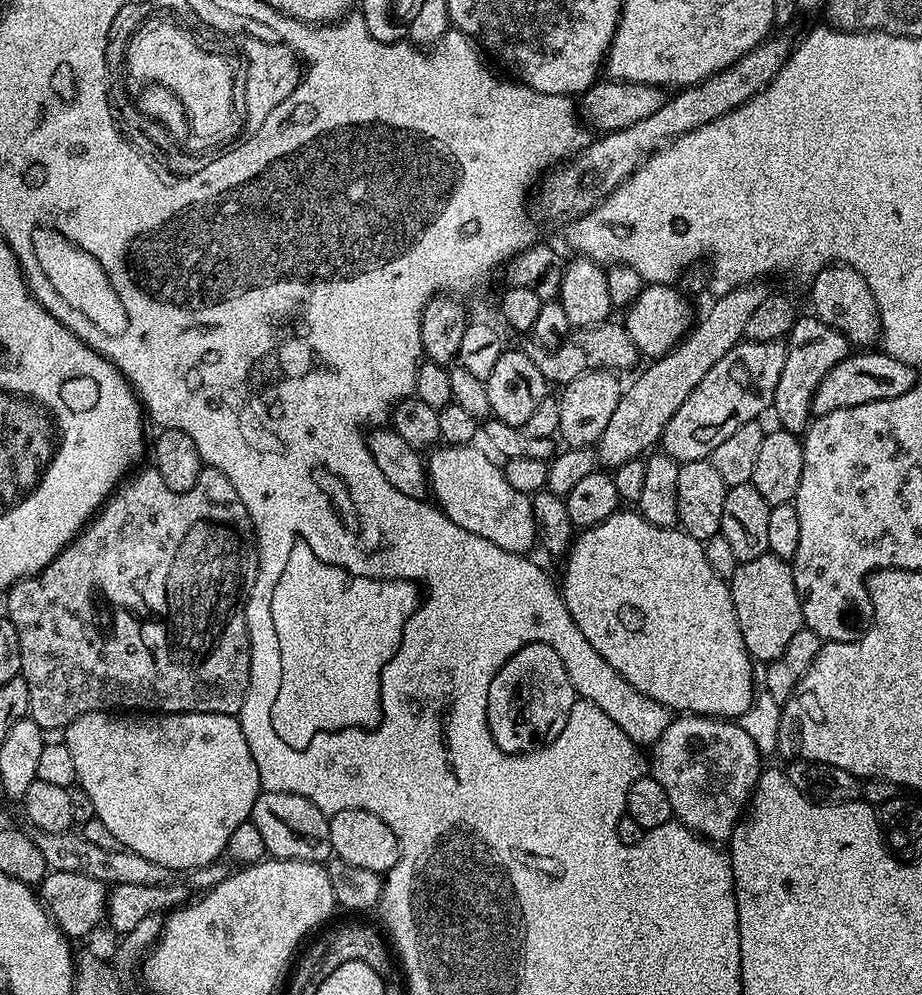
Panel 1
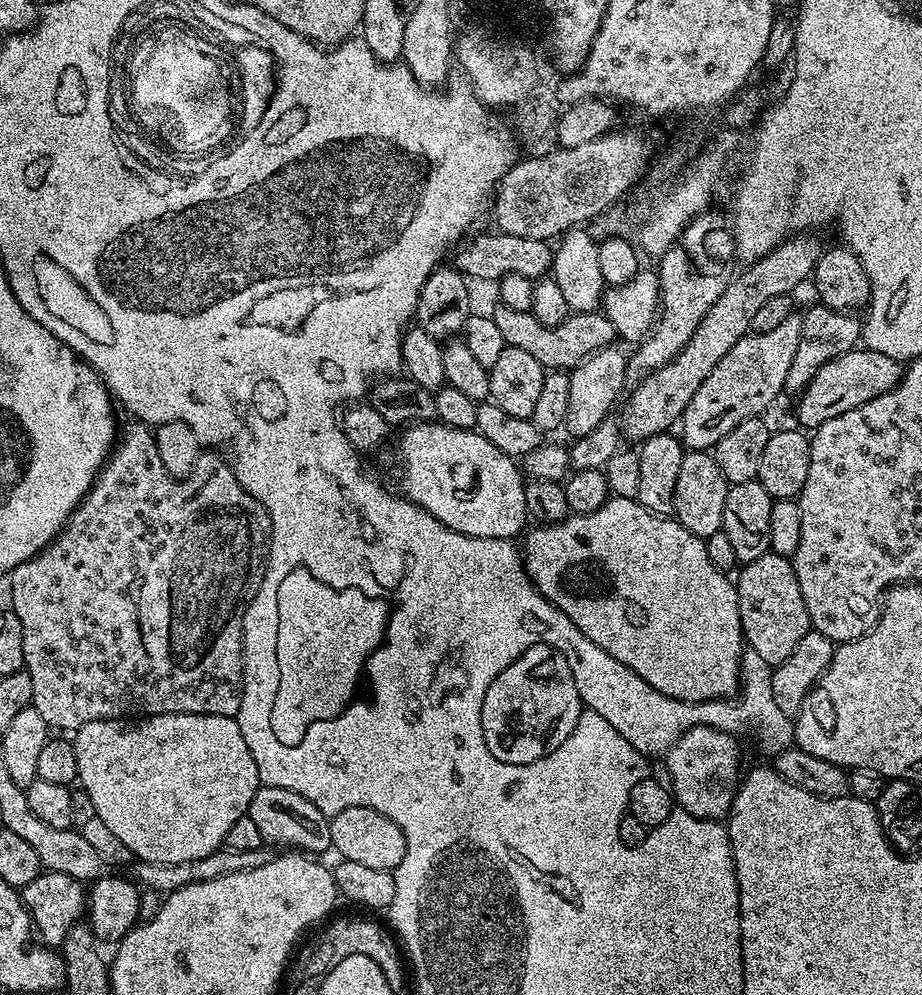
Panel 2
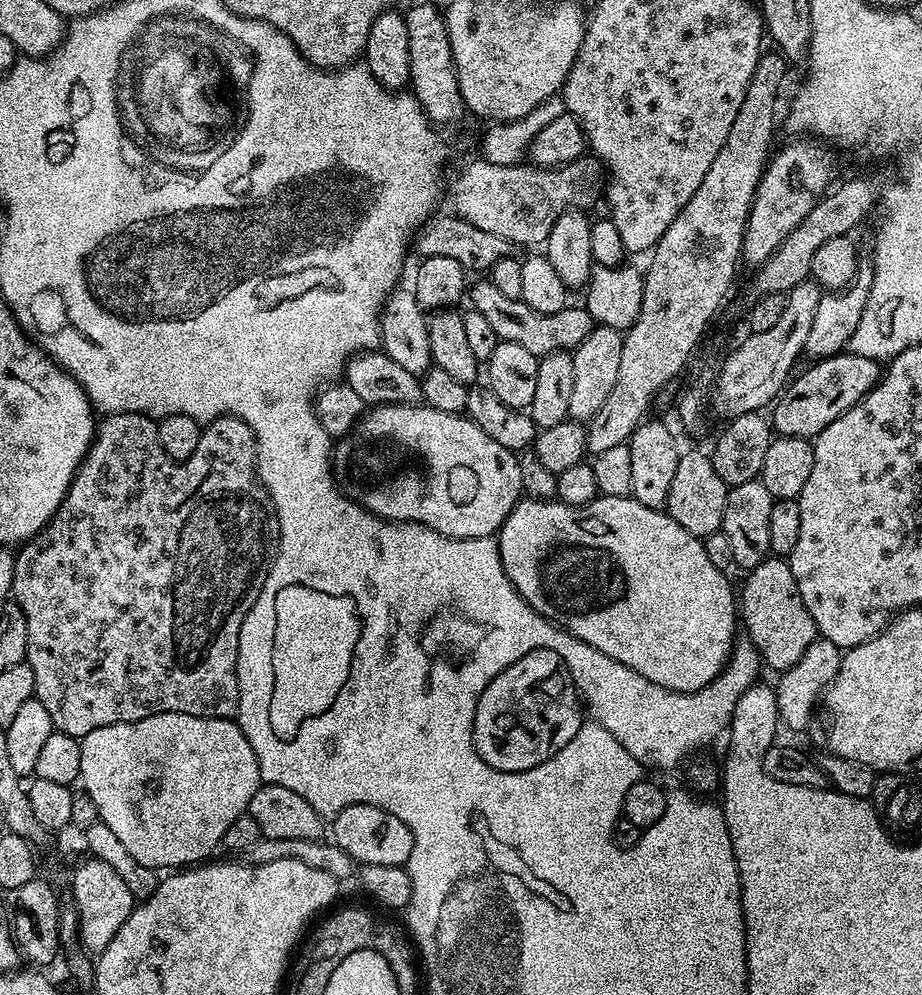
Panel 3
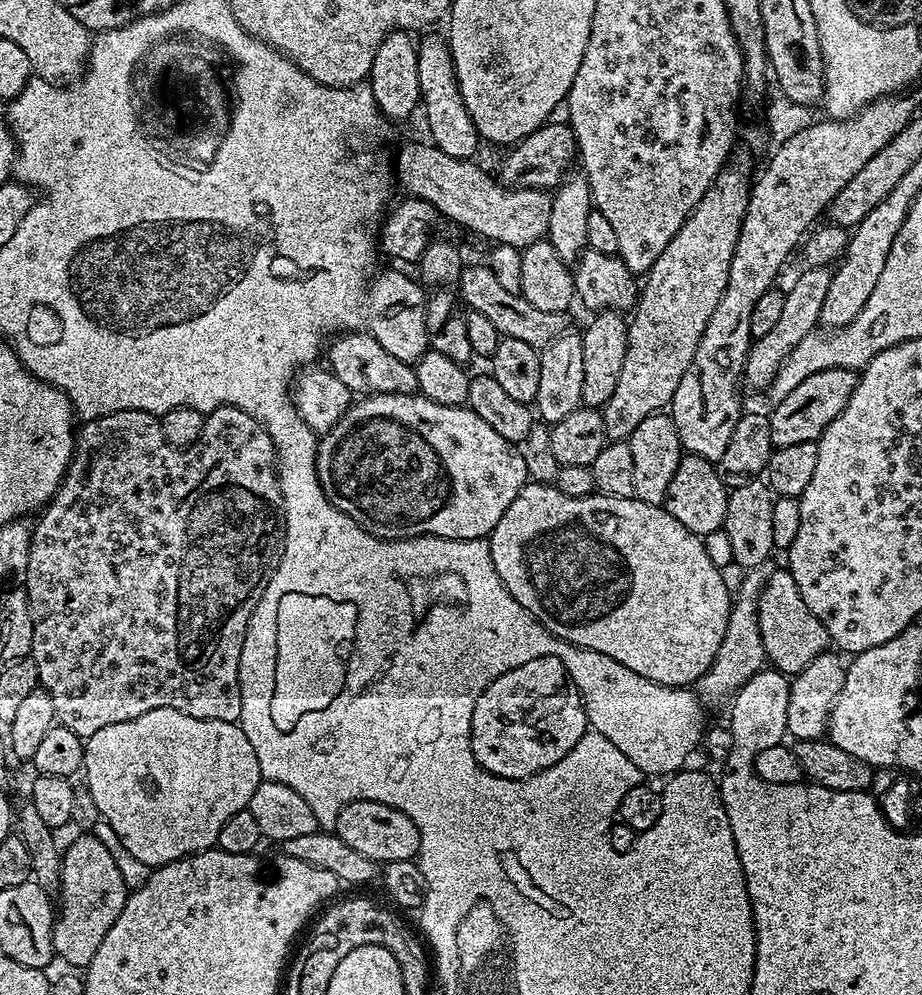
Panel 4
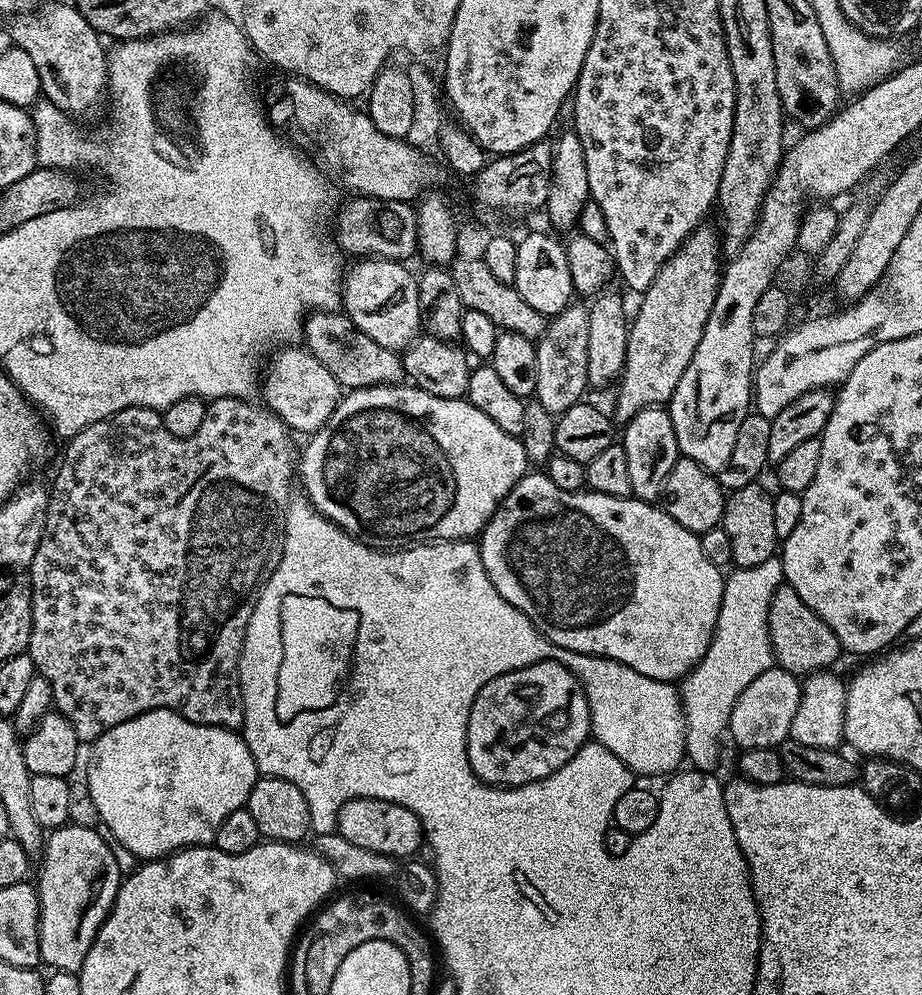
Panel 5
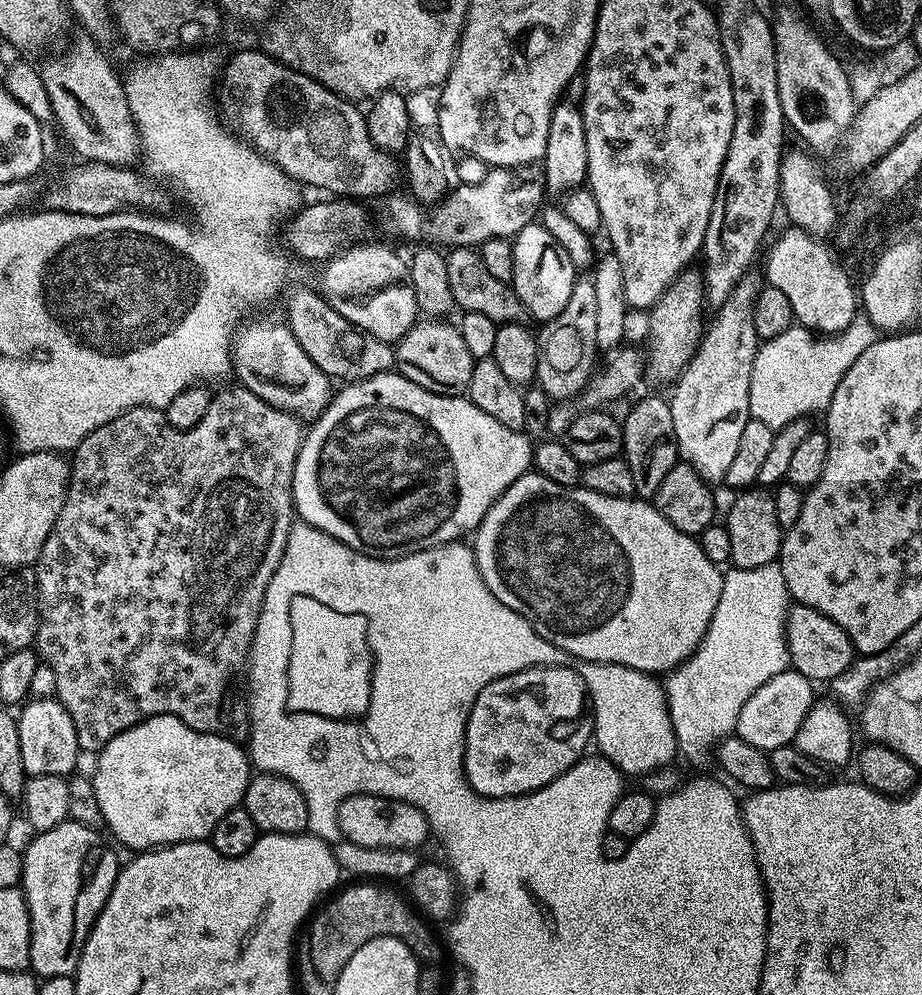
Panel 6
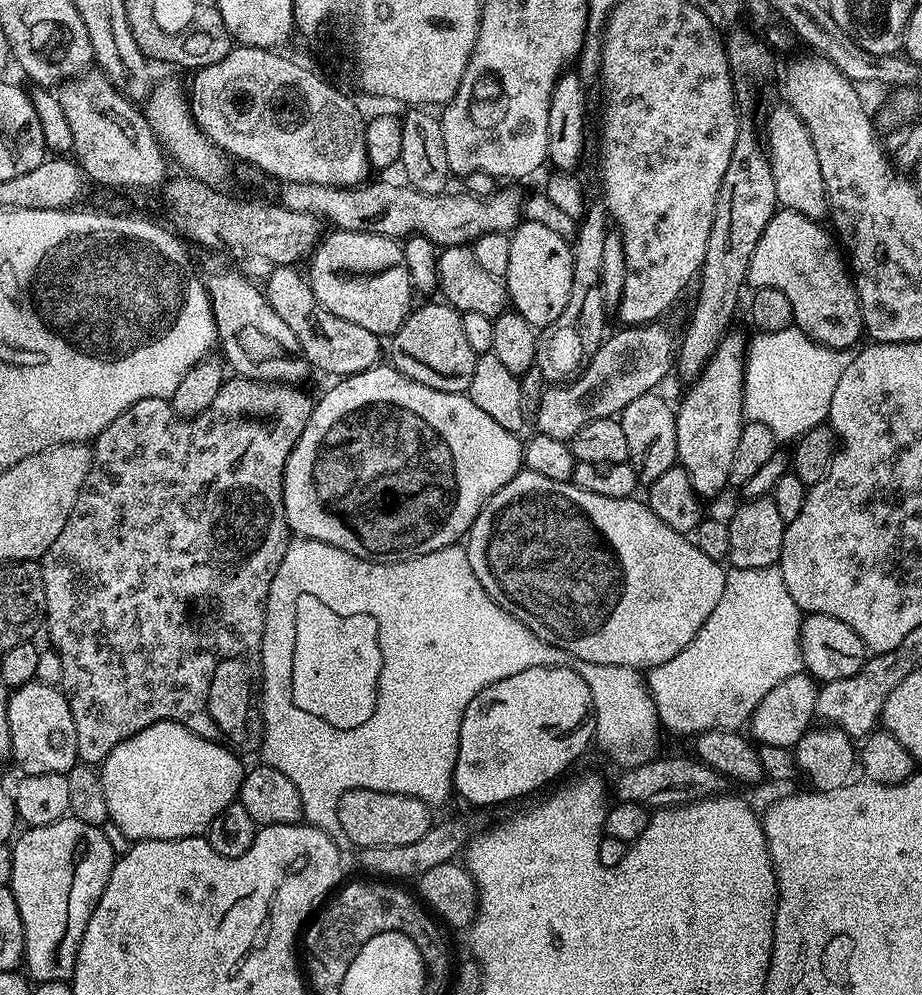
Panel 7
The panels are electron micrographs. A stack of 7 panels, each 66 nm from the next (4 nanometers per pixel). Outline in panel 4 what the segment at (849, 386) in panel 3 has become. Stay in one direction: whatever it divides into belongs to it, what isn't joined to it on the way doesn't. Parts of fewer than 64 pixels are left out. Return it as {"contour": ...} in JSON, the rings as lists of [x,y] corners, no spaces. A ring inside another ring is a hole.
{"contour":[[[851,368],[818,370],[818,374],[810,374],[810,378],[798,382],[798,386],[794,386],[786,398],[775,401],[773,408],[776,409],[768,416],[773,449],[819,440],[826,426],[830,426],[830,422],[842,414],[846,402],[850,402],[857,379],[857,373]]]}

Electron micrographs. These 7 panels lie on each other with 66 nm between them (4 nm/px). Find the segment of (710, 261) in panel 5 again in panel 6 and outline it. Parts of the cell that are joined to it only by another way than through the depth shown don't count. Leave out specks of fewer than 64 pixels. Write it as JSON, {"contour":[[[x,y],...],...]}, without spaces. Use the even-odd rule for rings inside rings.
{"contour":[[[685,270],[664,292],[664,297],[647,313],[648,350],[646,349],[646,376],[649,380],[675,381],[684,371],[700,339],[706,331],[706,320],[700,315],[706,312],[704,278],[699,271]]]}

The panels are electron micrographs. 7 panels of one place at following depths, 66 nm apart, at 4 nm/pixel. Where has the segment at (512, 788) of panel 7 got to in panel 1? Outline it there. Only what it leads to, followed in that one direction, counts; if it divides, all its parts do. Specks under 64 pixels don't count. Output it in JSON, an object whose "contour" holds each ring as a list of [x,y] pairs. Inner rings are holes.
{"contour":[[[527,644],[494,674],[488,691],[488,729],[503,752],[531,752],[558,738],[578,697],[555,649]]]}

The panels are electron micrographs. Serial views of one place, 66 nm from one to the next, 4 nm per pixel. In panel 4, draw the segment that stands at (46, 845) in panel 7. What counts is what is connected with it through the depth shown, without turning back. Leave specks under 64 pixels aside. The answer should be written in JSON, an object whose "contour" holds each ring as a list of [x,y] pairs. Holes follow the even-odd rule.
{"contour":[[[80,834],[68,849],[63,849],[58,911],[52,926],[52,950],[69,964],[69,969],[87,969],[98,946],[102,946],[102,938],[106,938],[106,930],[118,922],[118,914],[122,914],[126,906],[129,891],[114,858],[110,858],[110,850],[98,842],[95,834]]]}

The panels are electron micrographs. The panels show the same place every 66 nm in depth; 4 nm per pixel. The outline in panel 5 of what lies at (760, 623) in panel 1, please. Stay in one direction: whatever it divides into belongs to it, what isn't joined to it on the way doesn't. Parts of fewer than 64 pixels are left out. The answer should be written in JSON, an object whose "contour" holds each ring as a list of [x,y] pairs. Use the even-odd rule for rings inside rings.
{"contour":[[[786,582],[780,585],[780,589],[774,594],[768,611],[768,629],[770,630],[770,642],[775,663],[786,671],[792,672],[797,678],[807,678],[814,672],[823,672],[833,667],[842,649],[834,630],[794,594],[794,590]]]}

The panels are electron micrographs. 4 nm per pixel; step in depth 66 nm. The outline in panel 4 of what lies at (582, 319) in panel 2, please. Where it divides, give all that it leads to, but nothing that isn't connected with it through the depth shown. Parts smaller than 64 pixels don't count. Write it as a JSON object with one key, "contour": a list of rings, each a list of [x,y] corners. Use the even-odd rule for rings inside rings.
{"contour":[[[484,262],[472,264],[469,268],[468,265],[461,267],[458,296],[471,311],[483,314],[494,325],[494,330],[500,332],[501,337],[518,338],[518,342],[526,342],[537,350],[544,349],[570,328],[567,320],[569,317],[565,313],[538,310],[538,306],[530,306],[524,296],[503,288]]]}

